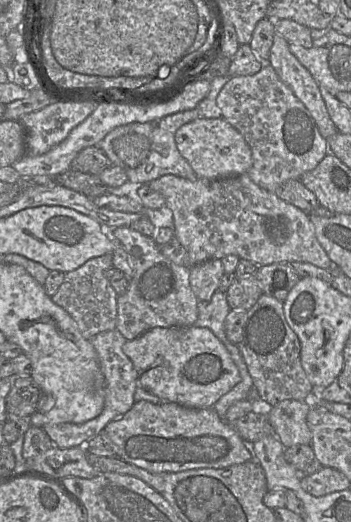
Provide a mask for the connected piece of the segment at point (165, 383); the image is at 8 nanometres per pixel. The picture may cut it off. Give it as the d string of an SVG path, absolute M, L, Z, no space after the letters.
M154 327L139 337L127 340L123 352L132 361L137 374L138 386L169 402L190 408L211 408L239 381L240 374L224 344L208 328Z

